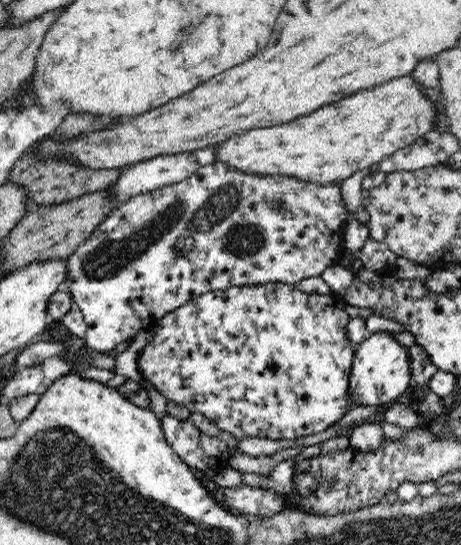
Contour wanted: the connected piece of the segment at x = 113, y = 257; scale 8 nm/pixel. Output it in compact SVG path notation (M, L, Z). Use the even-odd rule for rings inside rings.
M217 161L212 165L200 167L195 174L174 185L167 185L147 194L135 195L125 202L120 202L114 211L92 231L88 239L85 239L84 243L76 247L66 258L68 277L64 279L63 288L70 292L73 305L79 308L86 320L85 343L88 347L105 353L115 349L118 343L131 341L136 333L140 333L140 330L153 329L167 313L208 291L270 282L296 284L306 277L318 277L324 269L337 263L338 252L344 247L343 232L347 223L346 208L342 206L342 196L340 196L340 182L320 186L320 184L302 182L298 178L286 176L242 174L236 168Z

